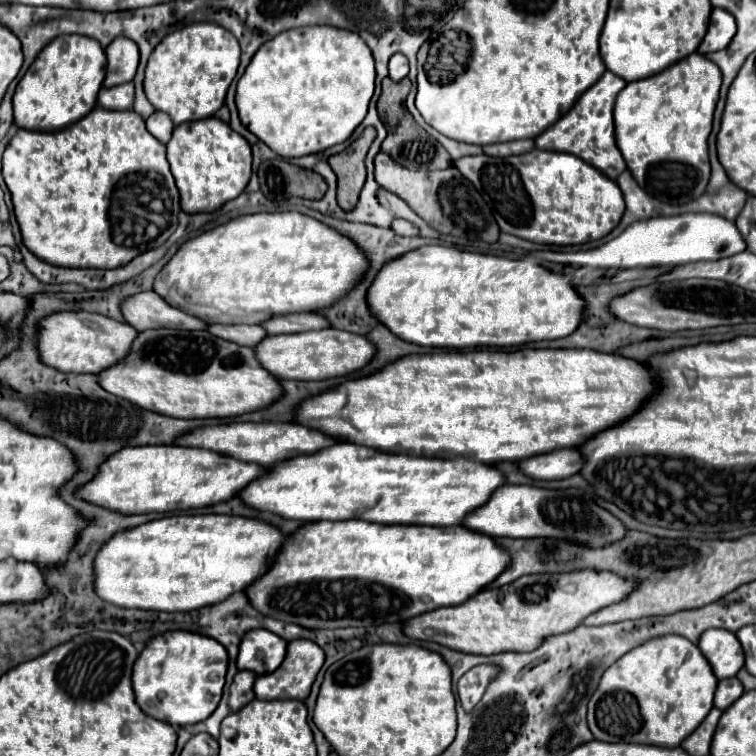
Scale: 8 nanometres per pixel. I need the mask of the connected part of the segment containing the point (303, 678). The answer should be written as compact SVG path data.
M291 640L287 644L287 656L283 660L283 664L271 672L271 674L265 674L265 676L259 676L255 680L255 694L259 700L305 700L309 696L309 690L311 690L311 684L317 676L317 672L321 670L325 662L325 654L323 650L315 644L315 642L309 642L309 640Z

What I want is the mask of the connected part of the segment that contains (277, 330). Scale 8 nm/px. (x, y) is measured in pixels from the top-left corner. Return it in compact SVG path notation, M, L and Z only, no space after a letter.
M301 312L301 314L287 314L287 316L275 316L263 324L263 328L269 334L297 334L307 330L321 330L331 328L331 322L327 316L319 312Z

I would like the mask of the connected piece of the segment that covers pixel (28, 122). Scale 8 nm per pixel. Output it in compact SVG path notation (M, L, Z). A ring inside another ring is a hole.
M65 34L49 42L29 66L13 94L15 124L25 130L55 132L81 120L97 104L97 92L105 78L105 52L97 40Z

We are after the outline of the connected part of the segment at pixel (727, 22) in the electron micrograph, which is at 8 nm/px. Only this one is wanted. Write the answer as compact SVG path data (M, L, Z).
M715 8L711 12L709 30L707 30L703 42L699 44L697 52L709 54L709 52L715 52L715 50L723 50L731 42L731 38L735 36L735 32L737 32L737 24L735 24L733 14L729 14L727 10Z

